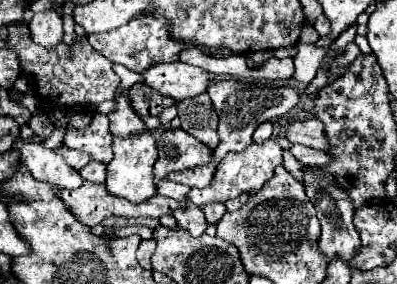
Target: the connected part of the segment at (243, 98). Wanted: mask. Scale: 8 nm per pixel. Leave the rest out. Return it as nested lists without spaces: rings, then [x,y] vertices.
[[[220,81],[208,87],[208,95],[212,99],[214,111],[220,117],[218,123],[218,135],[220,135],[220,143],[218,147],[212,151],[212,159],[210,163],[206,163],[204,167],[196,167],[196,169],[188,169],[188,171],[180,171],[180,173],[172,173],[168,179],[170,181],[178,181],[178,183],[186,183],[190,187],[206,187],[210,185],[212,177],[214,177],[214,169],[216,165],[222,161],[222,157],[226,157],[228,153],[240,153],[246,147],[250,147],[252,141],[252,133],[256,131],[256,127],[264,121],[270,121],[272,117],[282,117],[288,111],[292,111],[292,107],[296,107],[300,93],[294,87],[250,87],[244,85],[240,81]]]

